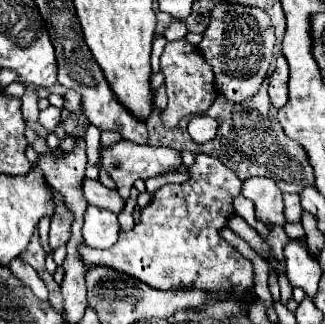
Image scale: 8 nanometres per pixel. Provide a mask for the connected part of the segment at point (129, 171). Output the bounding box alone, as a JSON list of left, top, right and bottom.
[99,140,181,201]

